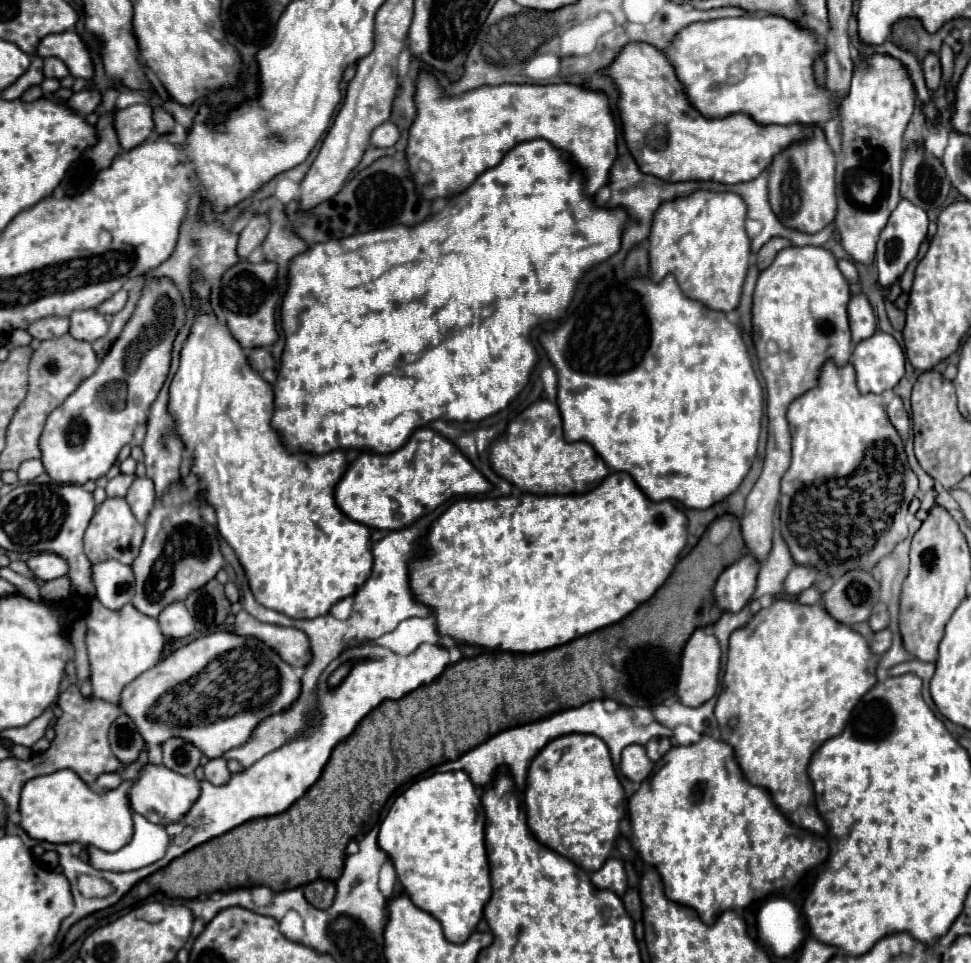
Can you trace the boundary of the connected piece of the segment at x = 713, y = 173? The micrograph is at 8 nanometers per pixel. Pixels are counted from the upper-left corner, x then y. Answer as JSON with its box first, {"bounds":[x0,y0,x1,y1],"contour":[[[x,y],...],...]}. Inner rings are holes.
{"bounds":[602,43,804,185],"contour":[[[626,43],[602,73],[608,75],[618,89],[622,133],[640,171],[666,183],[696,179],[732,185],[752,181],[768,169],[768,161],[772,161],[788,141],[796,141],[796,137],[804,133],[804,125],[762,127],[740,113],[724,119],[702,117],[684,95],[664,53],[648,43]]]}

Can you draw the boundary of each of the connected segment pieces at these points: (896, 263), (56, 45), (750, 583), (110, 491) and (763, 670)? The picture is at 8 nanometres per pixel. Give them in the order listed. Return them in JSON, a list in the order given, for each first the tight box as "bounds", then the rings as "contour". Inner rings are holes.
[{"bounds":[876,199,928,289],"contour":[[[902,199],[898,207],[892,211],[888,225],[882,229],[880,239],[878,239],[878,249],[876,249],[876,267],[880,271],[880,285],[890,289],[892,283],[906,271],[906,265],[918,255],[920,243],[924,241],[928,231],[928,215],[924,209],[912,205],[910,201]]]},{"bounds":[36,31,94,79],"contour":[[[74,31],[46,35],[38,43],[36,55],[38,57],[58,57],[60,61],[64,61],[68,65],[68,69],[70,69],[70,73],[74,73],[74,77],[92,79],[92,75],[94,75],[90,53],[88,53],[86,45],[82,43],[80,35]]]},{"bounds":[716,553,760,611],"contour":[[[746,553],[740,561],[730,565],[716,581],[716,603],[724,611],[740,611],[756,591],[760,563]]]},{"bounds":[106,475,134,497],"contour":[[[118,475],[118,477],[114,477],[114,479],[110,479],[108,481],[108,485],[106,485],[106,495],[108,497],[124,497],[126,495],[126,491],[128,491],[128,487],[130,487],[130,479],[132,479],[134,475]]]},{"bounds":[716,599,876,831],"contour":[[[776,599],[772,607],[768,609],[760,609],[750,623],[746,623],[744,627],[736,629],[730,635],[730,651],[728,651],[728,663],[726,663],[726,673],[722,679],[722,693],[718,695],[718,703],[716,703],[716,719],[720,723],[720,733],[722,733],[722,741],[728,741],[734,749],[736,749],[736,759],[740,761],[740,767],[744,771],[744,775],[748,777],[750,783],[754,785],[762,785],[764,789],[768,789],[776,801],[776,805],[780,807],[780,811],[788,817],[788,821],[792,821],[794,825],[804,823],[804,827],[812,829],[812,831],[824,831],[826,827],[822,825],[820,829],[814,827],[814,823],[818,821],[800,821],[800,805],[810,805],[812,803],[812,789],[810,783],[806,779],[806,767],[810,763],[812,753],[830,737],[836,737],[842,733],[852,709],[856,707],[856,703],[860,701],[860,697],[864,693],[868,693],[874,685],[876,685],[876,663],[874,663],[874,655],[866,643],[866,639],[856,633],[854,629],[850,629],[848,625],[836,621],[820,603],[816,605],[802,605],[798,601],[790,601],[790,599]]]}]

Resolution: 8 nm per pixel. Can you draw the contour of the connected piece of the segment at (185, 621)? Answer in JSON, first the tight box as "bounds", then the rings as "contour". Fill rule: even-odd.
{"bounds":[158,601,196,641],"contour":[[[174,601],[166,605],[158,617],[158,625],[168,639],[176,639],[176,641],[188,639],[196,631],[194,617],[188,613],[182,601]]]}

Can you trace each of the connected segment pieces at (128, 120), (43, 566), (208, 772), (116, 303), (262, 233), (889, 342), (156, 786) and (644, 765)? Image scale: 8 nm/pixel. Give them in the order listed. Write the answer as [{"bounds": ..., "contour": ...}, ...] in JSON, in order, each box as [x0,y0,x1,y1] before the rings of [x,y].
[{"bounds":[114,103,154,151],"contour":[[[148,103],[130,105],[126,109],[116,109],[114,115],[114,129],[124,151],[138,147],[154,129],[152,109]]]},{"bounds":[26,553,68,581],"contour":[[[38,553],[26,561],[32,575],[40,581],[52,581],[68,573],[68,563],[56,553]]]},{"bounds":[204,757,232,785],"contour":[[[222,757],[208,761],[208,765],[204,767],[204,775],[206,775],[206,781],[210,781],[212,785],[226,785],[232,777],[226,761]]]},{"bounds":[96,289,128,315],"contour":[[[120,289],[120,291],[116,291],[110,299],[106,299],[102,305],[98,305],[96,311],[98,311],[100,315],[114,315],[114,313],[122,311],[122,307],[126,305],[126,299],[128,299],[126,289]]]},{"bounds":[238,215,270,261],"contour":[[[254,215],[250,219],[250,223],[244,227],[244,231],[240,233],[240,239],[238,239],[238,257],[244,261],[248,259],[248,255],[262,245],[262,241],[266,239],[268,235],[268,229],[270,229],[270,221],[264,217],[264,215]]]},{"bounds":[852,331,904,393],"contour":[[[882,331],[860,341],[852,353],[852,365],[862,393],[882,393],[904,377],[904,351],[898,341]]]},{"bounds":[130,765,200,823],"contour":[[[146,765],[146,769],[136,779],[134,787],[130,789],[130,805],[136,813],[146,817],[150,823],[178,823],[190,807],[200,797],[200,783],[194,777],[184,777],[180,773],[172,773],[170,769],[164,769],[164,765]]]},{"bounds":[620,745,652,781],"contour":[[[628,745],[622,753],[620,771],[630,781],[644,781],[652,773],[652,761],[646,755],[646,749],[642,745]]]}]

